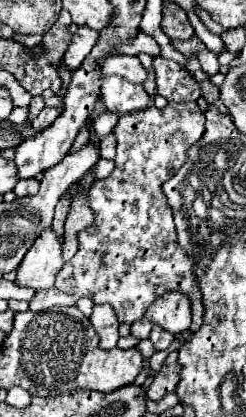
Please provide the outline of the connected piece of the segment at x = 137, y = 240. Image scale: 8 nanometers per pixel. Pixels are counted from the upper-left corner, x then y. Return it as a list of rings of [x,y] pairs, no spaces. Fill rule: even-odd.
[[[185,101],[185,103],[169,103],[165,109],[147,107],[137,113],[121,115],[113,133],[117,137],[117,157],[115,157],[115,169],[113,173],[103,179],[95,181],[89,189],[89,203],[95,213],[95,223],[81,231],[77,235],[79,239],[79,251],[71,261],[65,263],[61,273],[57,275],[57,281],[51,289],[35,291],[35,297],[31,299],[29,309],[31,311],[45,311],[53,305],[75,305],[81,297],[93,299],[93,303],[109,303],[115,309],[115,315],[119,323],[133,323],[145,315],[145,311],[163,295],[179,291],[191,299],[191,331],[195,333],[201,327],[203,317],[203,305],[199,299],[199,289],[193,277],[193,263],[191,257],[187,257],[185,251],[177,245],[177,233],[173,225],[173,213],[167,205],[167,197],[163,195],[161,185],[171,179],[179,167],[183,165],[185,151],[201,139],[205,131],[205,117],[197,103]]]

